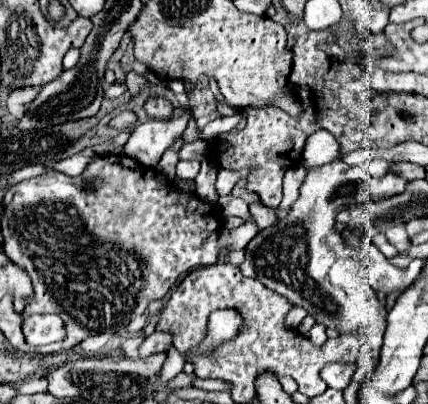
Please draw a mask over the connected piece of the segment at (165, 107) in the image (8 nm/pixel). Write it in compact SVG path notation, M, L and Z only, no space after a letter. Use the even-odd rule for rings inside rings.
M155 95L155 97L149 97L147 101L145 101L145 113L149 115L149 117L155 117L155 119L167 119L167 117L171 117L171 113L173 113L173 103L169 101L169 99L165 99L165 97L161 97L161 95Z

